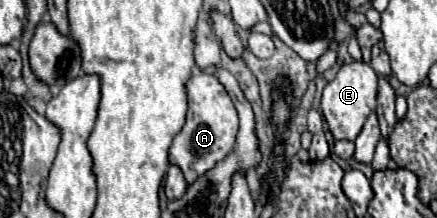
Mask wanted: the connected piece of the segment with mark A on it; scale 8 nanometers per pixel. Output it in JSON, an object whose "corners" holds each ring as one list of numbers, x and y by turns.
{"corners":[[210,72,192,74,190,80,186,82,186,94,188,94,186,124,176,134,170,146,170,164,182,170,186,184,194,184,196,178,204,176,204,172,212,170,220,160,224,160,224,156,228,156,228,152,232,152,238,132,238,114,224,86]]}

